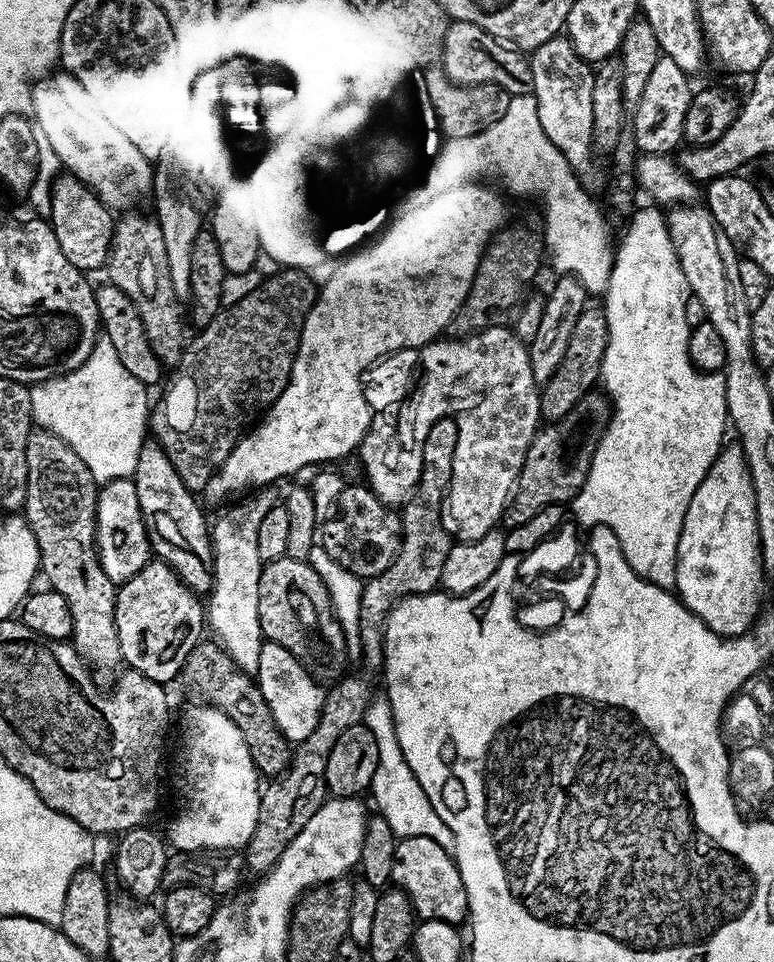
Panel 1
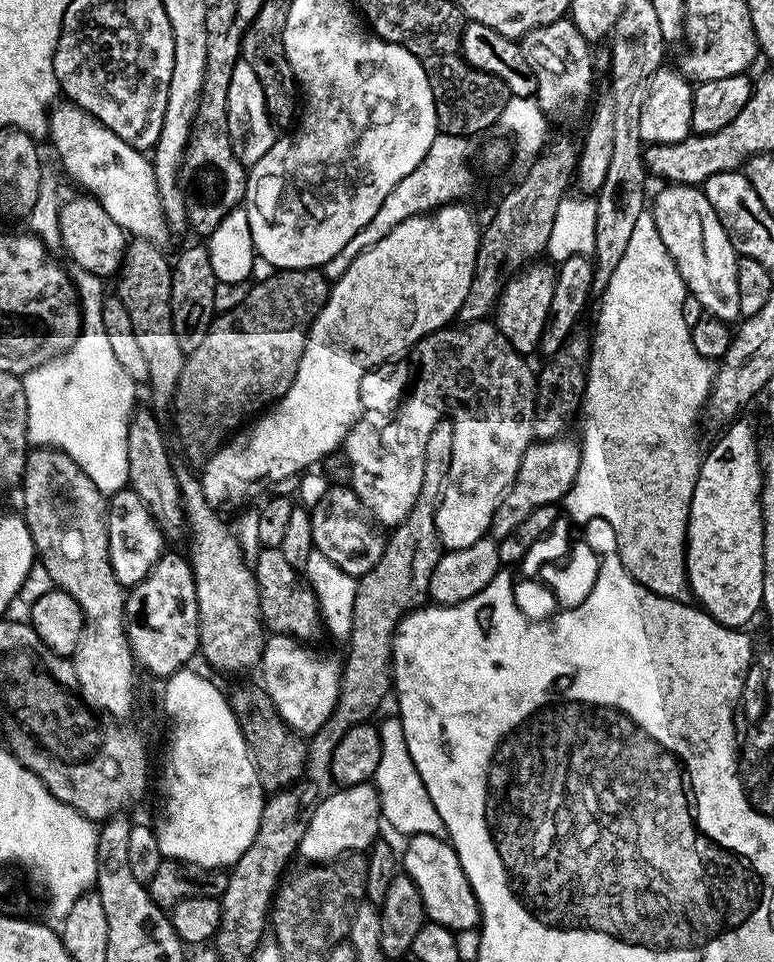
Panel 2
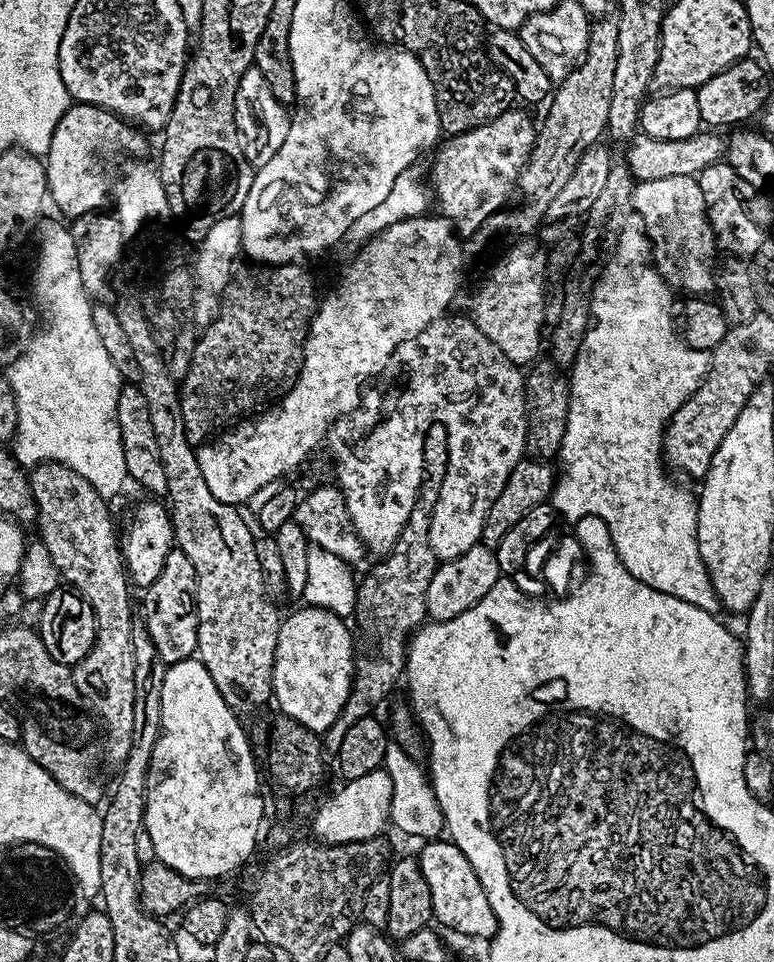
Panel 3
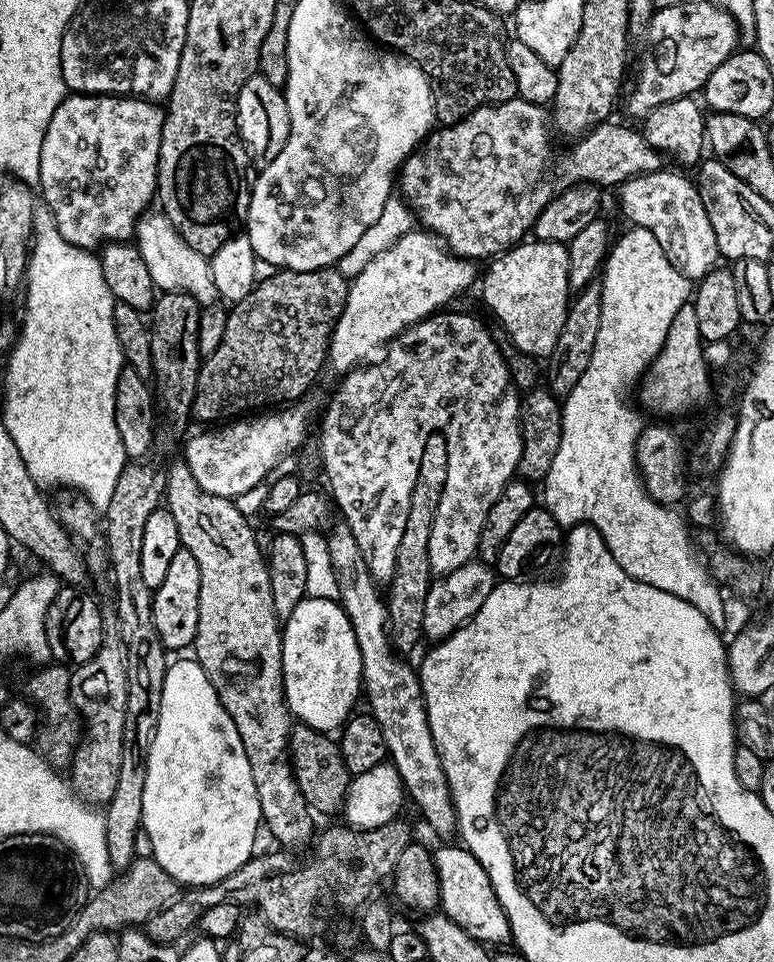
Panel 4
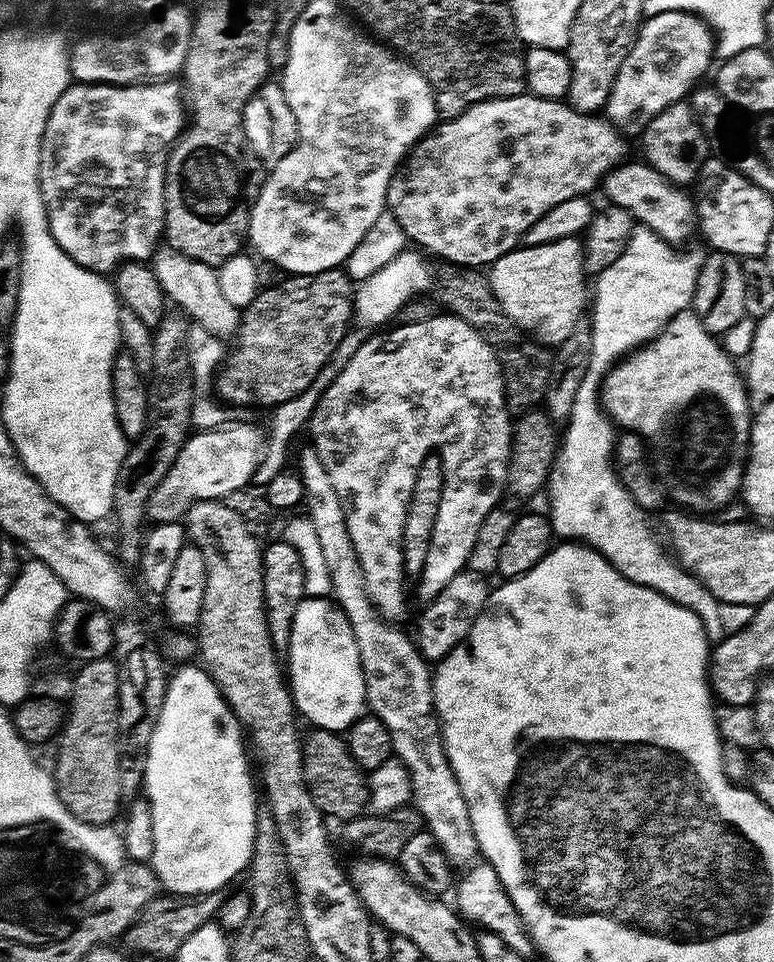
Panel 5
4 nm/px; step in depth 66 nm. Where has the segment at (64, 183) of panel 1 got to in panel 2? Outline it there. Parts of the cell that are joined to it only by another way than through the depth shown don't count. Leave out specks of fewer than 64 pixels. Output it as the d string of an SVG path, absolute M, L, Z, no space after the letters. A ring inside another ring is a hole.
M79 194L73 200L65 199L60 205L60 230L63 251L72 255L79 271L89 272L101 278L115 277L124 262L126 233L123 228L102 210L98 200L87 194Z

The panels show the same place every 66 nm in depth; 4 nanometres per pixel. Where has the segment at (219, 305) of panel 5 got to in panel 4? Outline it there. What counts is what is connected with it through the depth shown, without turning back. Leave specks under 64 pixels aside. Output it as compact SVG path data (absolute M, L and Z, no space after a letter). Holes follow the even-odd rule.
M152 210L136 221L134 243L142 254L142 262L150 270L150 278L160 292L188 292L201 306L212 306L220 300L218 290L214 286L214 274L209 257L198 254L178 230L164 216L163 211Z

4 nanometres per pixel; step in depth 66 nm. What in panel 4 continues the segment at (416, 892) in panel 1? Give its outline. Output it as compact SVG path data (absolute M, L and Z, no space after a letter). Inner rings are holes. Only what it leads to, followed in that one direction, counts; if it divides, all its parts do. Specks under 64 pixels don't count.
M457 846L457 848L436 848L434 855L436 857L436 869L438 870L438 886L440 887L440 906L439 911L445 916L449 916L455 924L462 926L462 930L466 930L475 939L480 941L485 946L493 946L492 944L500 944L496 946L504 946L509 943L512 931L508 925L508 919L504 913L504 907L498 902L498 898L494 894L494 886L490 882L490 878L486 874L484 867L478 862L478 858L474 858L474 854L469 852L467 848L463 846Z

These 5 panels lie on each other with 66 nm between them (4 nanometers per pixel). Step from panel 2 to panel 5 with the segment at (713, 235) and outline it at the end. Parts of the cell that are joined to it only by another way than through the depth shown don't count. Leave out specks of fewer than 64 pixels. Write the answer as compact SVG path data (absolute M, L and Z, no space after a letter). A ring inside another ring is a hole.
M621 162L615 168L608 171L602 181L602 192L608 195L607 203L616 205L629 212L633 221L637 225L646 225L650 230L656 232L662 239L673 246L680 246L684 239L697 227L696 222L696 205L693 197L688 196L683 187L674 185L668 181L662 174L658 174L658 170L654 170L647 162L639 162L640 164L628 164L629 162Z

